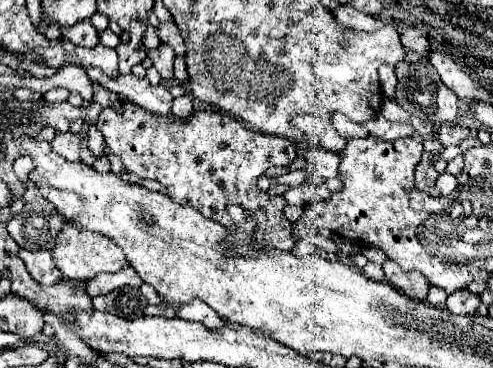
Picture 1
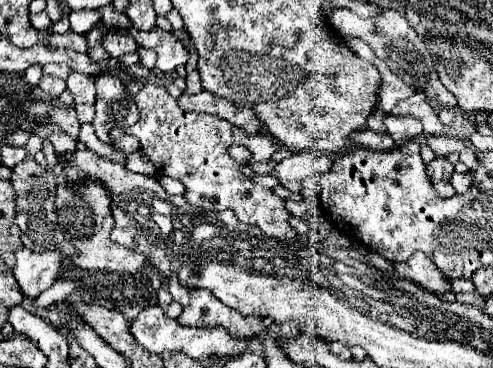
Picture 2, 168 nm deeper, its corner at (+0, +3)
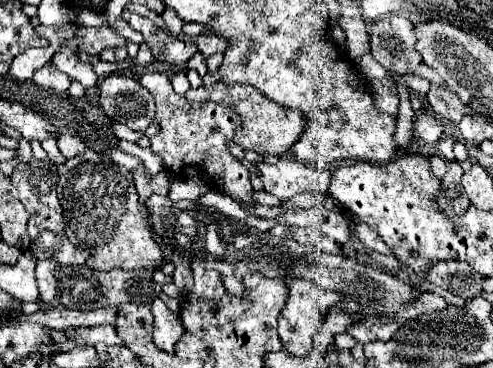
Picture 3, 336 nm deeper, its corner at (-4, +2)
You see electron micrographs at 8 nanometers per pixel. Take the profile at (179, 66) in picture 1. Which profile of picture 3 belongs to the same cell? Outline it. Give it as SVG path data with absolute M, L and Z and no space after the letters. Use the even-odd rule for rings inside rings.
M197 51L187 63L187 69L196 70L201 77L207 73L206 60L200 51Z

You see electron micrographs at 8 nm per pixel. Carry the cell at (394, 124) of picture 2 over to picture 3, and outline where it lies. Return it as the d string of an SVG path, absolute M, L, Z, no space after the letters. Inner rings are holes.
M426 113L416 115L414 131L424 143L430 143L430 145L442 137L442 125L436 121L434 115L426 115Z

